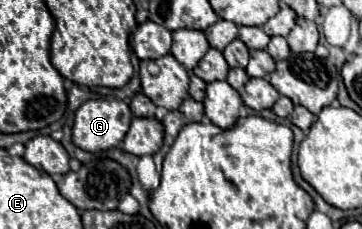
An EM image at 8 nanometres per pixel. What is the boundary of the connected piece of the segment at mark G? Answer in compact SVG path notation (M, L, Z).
M86 101L76 111L76 119L72 125L74 145L90 153L114 149L122 143L130 127L130 119L132 115L124 101Z

